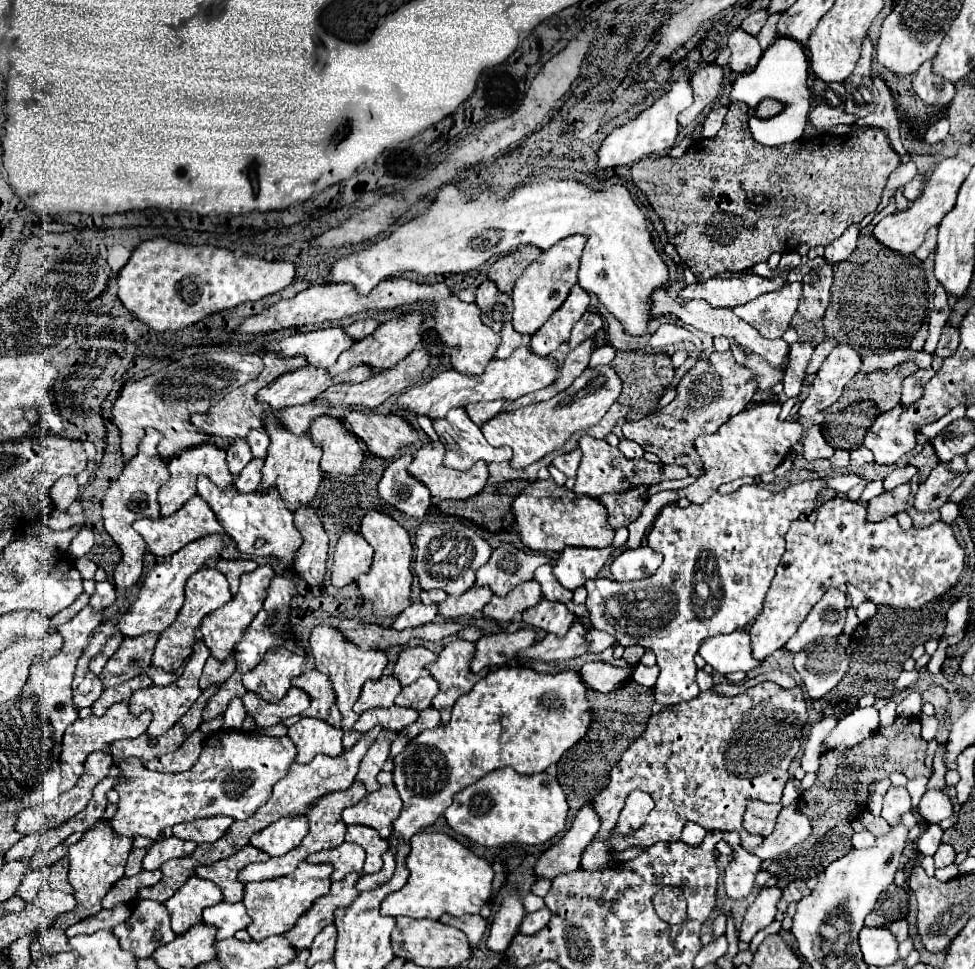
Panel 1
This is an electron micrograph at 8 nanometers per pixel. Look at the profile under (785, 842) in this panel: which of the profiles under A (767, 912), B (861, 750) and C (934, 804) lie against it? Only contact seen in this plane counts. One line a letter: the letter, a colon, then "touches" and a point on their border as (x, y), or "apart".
A: apart
B: touches (809, 821)
C: apart

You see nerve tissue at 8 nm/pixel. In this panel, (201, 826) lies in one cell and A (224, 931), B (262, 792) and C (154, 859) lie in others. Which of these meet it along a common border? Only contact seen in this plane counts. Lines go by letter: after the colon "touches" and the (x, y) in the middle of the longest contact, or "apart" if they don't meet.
A: apart
B: touches (201, 818)
C: touches (184, 839)

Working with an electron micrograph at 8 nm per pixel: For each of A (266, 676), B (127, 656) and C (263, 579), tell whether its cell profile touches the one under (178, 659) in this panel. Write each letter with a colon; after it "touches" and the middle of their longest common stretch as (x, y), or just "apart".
A: apart
B: touches (153, 650)
C: touches (215, 610)

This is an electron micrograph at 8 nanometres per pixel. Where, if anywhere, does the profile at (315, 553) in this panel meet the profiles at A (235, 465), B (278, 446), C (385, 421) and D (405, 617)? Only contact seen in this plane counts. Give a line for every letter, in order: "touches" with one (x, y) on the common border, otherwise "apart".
A: apart
B: touches (301, 505)
C: apart
D: apart

